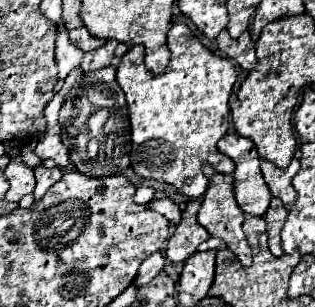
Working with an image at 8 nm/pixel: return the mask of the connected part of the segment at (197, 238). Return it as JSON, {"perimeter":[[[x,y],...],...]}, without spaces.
{"perimeter":[[[190,200],[182,212],[180,224],[176,226],[174,234],[168,238],[166,258],[170,258],[174,264],[184,262],[188,256],[192,256],[198,250],[198,244],[210,238],[210,234],[196,220],[198,210],[200,210],[200,202]]]}

